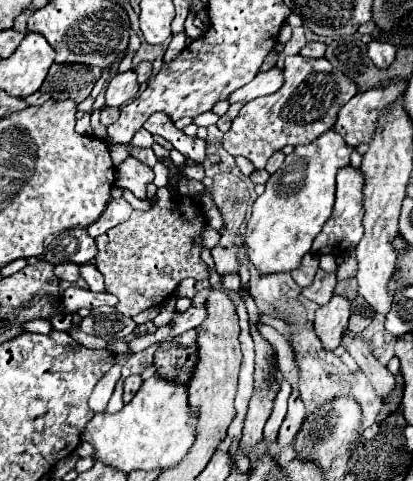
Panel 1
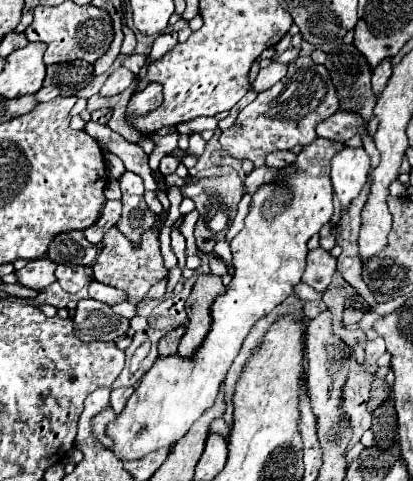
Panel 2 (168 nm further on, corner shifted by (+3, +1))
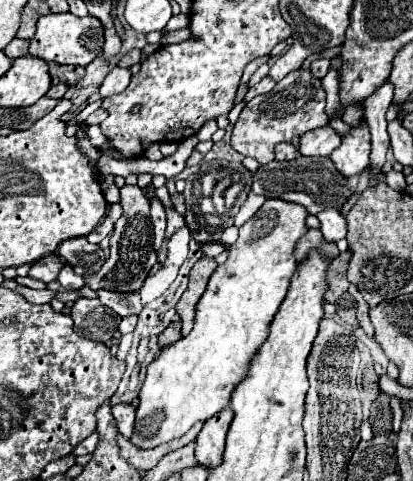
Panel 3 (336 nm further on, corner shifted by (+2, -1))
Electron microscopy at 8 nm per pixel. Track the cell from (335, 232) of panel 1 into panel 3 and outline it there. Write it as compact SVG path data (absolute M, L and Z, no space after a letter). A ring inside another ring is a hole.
M362 117L358 125L352 125L350 131L342 133L340 137L342 137L342 143L340 147L334 149L336 169L346 177L362 173L366 169L368 155L370 155L370 131L368 131L366 119Z

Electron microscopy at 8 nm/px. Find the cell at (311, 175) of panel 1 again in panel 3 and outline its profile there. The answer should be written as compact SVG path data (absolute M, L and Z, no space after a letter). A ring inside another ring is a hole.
M268 199L258 213L240 227L238 241L230 247L230 255L224 265L218 265L212 273L208 287L196 303L194 327L186 337L164 347L160 355L148 365L148 375L140 391L140 405L136 409L136 427L132 443L142 449L150 449L172 439L182 437L194 423L206 421L222 411L230 403L230 395L236 385L246 377L250 361L260 345L268 337L268 327L284 301L290 277L296 271L296 259L292 255L296 241L306 233L308 211L296 203L284 203L282 199Z

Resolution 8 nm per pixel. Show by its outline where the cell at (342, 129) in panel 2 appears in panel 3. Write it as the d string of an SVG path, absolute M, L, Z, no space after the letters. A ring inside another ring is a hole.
M318 127L314 131L308 131L306 135L300 137L298 151L302 155L330 155L336 147L340 145L340 135L330 127Z

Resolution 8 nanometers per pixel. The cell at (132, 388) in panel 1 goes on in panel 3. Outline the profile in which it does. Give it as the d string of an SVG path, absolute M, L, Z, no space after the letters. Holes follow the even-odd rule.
M116 405L112 407L112 415L118 423L118 431L124 439L130 439L132 435L132 429L134 429L134 415L136 415L136 409L132 405Z

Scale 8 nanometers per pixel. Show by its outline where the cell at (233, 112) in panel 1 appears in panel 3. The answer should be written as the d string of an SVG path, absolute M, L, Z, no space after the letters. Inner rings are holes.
M266 75L260 83L256 83L254 87L250 87L248 89L248 93L246 93L246 97L244 97L244 101L250 101L252 97L256 97L256 95L262 95L262 93L268 93L272 87L276 85L276 81L270 77L270 75Z

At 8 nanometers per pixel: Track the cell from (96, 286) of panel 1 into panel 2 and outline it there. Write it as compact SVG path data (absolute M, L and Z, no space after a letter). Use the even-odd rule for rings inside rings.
M95 279L89 283L89 297L97 299L97 301L103 301L107 305L115 305L115 303L125 301L125 293L121 293L119 289L111 289L109 285L103 285Z

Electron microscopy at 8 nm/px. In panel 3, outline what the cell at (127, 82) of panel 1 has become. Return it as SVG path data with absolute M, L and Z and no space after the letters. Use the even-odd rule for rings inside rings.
M114 67L106 79L102 81L100 85L100 95L102 97L110 97L110 95L116 95L120 91L124 91L130 83L130 69L122 69L122 67Z

